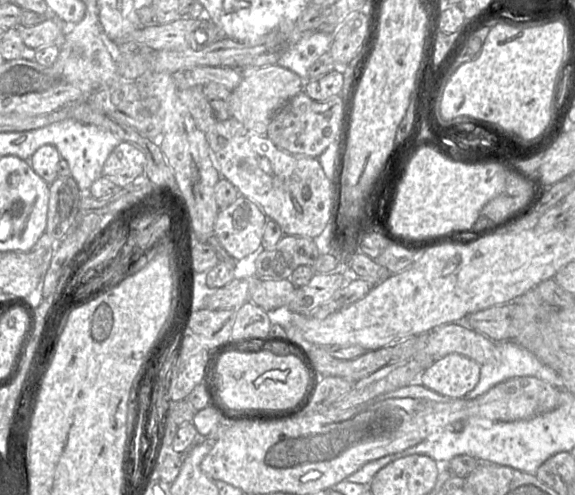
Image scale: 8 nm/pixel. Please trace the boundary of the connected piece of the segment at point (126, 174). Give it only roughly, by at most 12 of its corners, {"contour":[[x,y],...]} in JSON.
{"contour":[[122,141],[102,176],[126,187],[145,173],[146,157]]}

